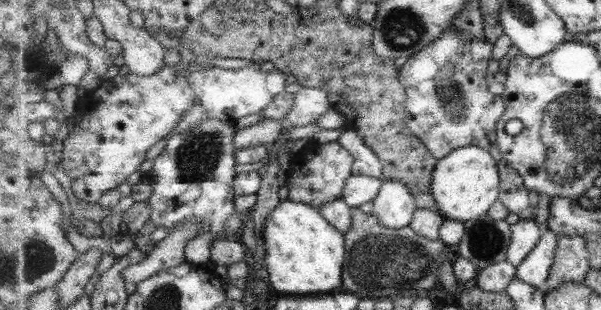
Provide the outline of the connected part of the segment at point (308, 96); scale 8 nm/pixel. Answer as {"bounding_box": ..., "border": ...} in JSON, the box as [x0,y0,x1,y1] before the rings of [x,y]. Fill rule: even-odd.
{"bounding_box":[285,86,333,127],"border":[[[302,86],[302,89],[295,93],[295,96],[294,105],[285,118],[286,124],[292,127],[314,124],[330,108],[333,108],[328,93],[322,89]]]}

